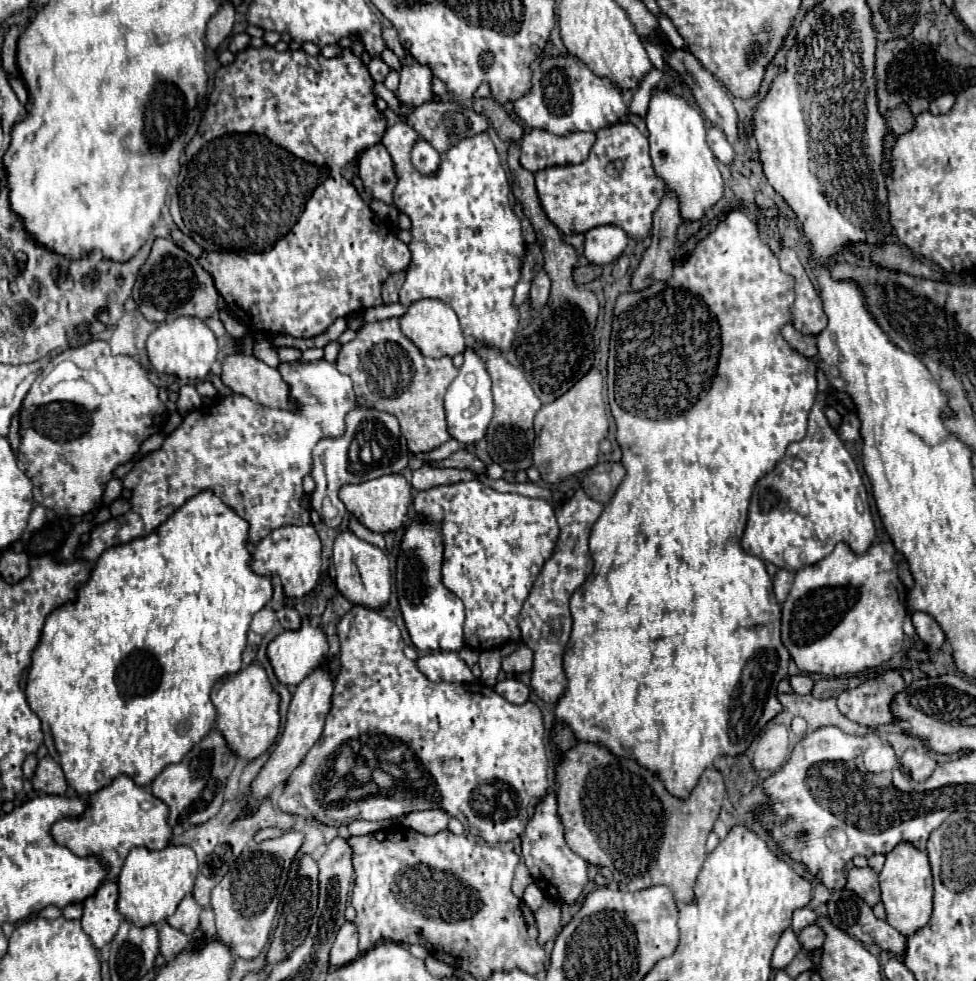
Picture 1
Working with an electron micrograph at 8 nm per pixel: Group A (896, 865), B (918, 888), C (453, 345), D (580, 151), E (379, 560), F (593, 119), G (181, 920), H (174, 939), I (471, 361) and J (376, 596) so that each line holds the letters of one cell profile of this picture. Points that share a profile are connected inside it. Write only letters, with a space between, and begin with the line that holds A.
A B
C
D
E J
F
G
H
I

